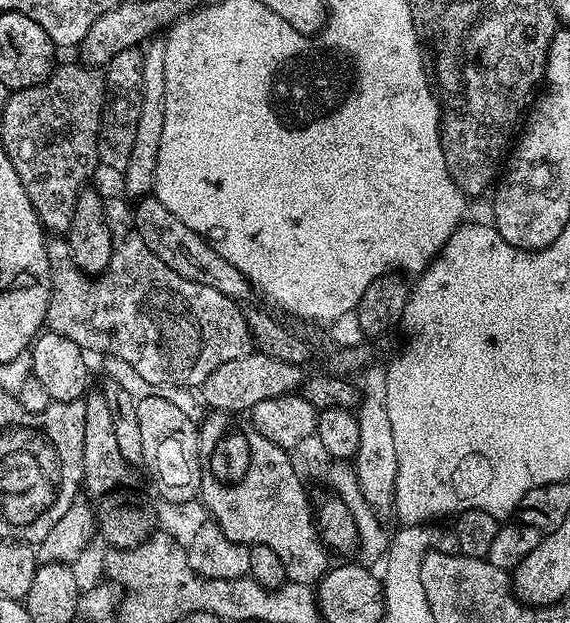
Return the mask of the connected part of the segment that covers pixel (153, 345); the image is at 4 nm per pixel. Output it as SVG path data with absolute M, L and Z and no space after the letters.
M125 198L106 199L106 216L114 231L112 261L108 269L97 277L83 273L76 265L65 238L54 237L47 242L48 261L52 289L48 301L45 326L58 335L76 341L82 348L94 349L102 355L115 355L128 365L144 381L152 385L176 385L191 389L201 388L206 380L224 361L236 361L236 357L251 354L250 325L246 322L243 308L235 300L205 285L188 281L174 273L160 261L155 252L144 245L144 240L134 227L134 212Z

